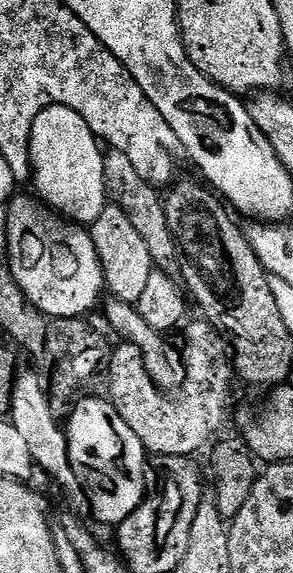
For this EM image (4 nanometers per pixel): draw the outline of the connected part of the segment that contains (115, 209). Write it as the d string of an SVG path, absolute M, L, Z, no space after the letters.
M106 204L103 215L95 219L91 227L97 257L101 261L101 270L105 276L105 289L116 300L136 305L139 295L147 288L147 279L155 272L155 262L147 243L143 243L143 235L135 231L135 223L120 209L118 205Z

